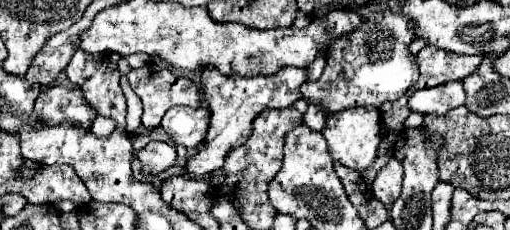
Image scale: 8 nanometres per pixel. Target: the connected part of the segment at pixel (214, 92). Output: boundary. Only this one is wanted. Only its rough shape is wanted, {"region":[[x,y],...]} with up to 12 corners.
{"region":[[203,68],[207,144],[185,172],[207,176],[241,146],[265,108],[301,98],[301,68],[223,76]]}

